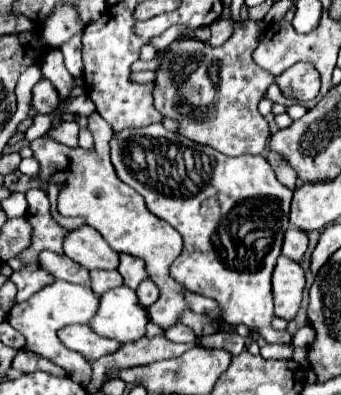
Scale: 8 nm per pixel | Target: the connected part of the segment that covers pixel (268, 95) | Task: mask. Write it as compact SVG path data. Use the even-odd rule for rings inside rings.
M271 83L271 85L269 85L269 89L265 91L265 95L263 95L263 97L265 97L265 99L269 99L269 101L273 101L273 103L283 104L285 106L289 106L298 102L285 99L285 97L281 95L281 91L279 91L279 87L277 87L275 83Z

